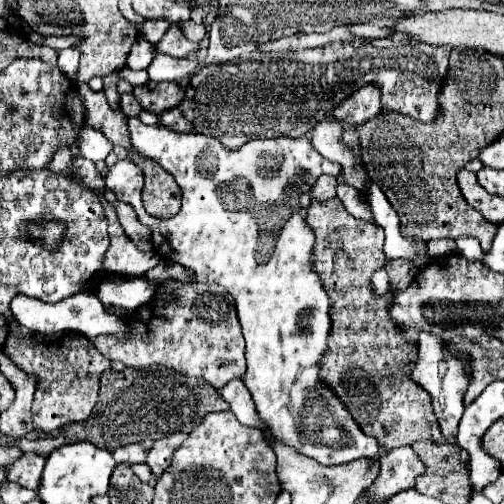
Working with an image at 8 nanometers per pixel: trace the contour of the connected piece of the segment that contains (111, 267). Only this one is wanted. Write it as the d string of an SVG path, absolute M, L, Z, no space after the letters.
M99 192L99 202L103 202L103 210L107 214L109 220L109 250L105 254L105 270L107 272L119 272L119 274L135 274L141 276L145 274L149 268L159 264L159 254L151 252L141 252L125 234L125 230L121 228L115 208L109 206L109 202L105 200L103 192Z

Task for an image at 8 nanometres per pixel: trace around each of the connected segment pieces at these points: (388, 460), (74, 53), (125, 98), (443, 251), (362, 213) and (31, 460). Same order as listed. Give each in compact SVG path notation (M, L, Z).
M411 446L389 450L381 456L381 472L377 480L363 494L367 494L371 502L387 502L395 494L415 488L415 482L423 470L425 466L419 462L419 456L411 450Z
M67 48L67 50L59 52L57 66L69 80L75 80L75 74L77 74L77 68L79 68L77 64L79 64L79 50L77 48Z
M123 94L121 100L119 100L119 106L121 106L121 110L123 110L127 116L139 116L139 112L141 112L141 106L139 106L139 102L133 98L133 94Z
M431 240L427 242L427 252L433 254L433 258L443 258L451 252L455 252L455 240Z
M339 184L337 196L341 198L341 202L349 214L353 214L355 218L361 218L361 220L371 220L371 208L367 204L367 196L361 190L355 190L347 184Z
M25 452L23 458L19 458L17 462L13 462L9 466L7 478L9 478L9 482L17 482L25 488L39 490L39 478L43 474L43 466L45 466L45 458L33 454L33 452Z

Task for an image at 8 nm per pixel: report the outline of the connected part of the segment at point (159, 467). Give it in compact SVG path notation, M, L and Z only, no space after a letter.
M175 434L175 436L161 438L161 440L157 440L153 444L153 448L147 452L147 460L145 460L145 464L153 472L151 480L157 480L163 474L163 470L171 464L173 452L179 448L179 444L183 442L183 438L185 438L185 434Z

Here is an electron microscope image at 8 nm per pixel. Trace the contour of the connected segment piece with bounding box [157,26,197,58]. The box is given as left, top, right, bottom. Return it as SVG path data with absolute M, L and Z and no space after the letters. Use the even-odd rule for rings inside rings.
M173 26L173 28L169 28L169 30L165 32L165 36L159 40L159 46L157 46L157 48L159 48L161 54L169 54L169 56L181 58L181 56L187 56L187 54L195 52L195 50L197 50L197 44L189 42L189 40L183 36L183 32Z

